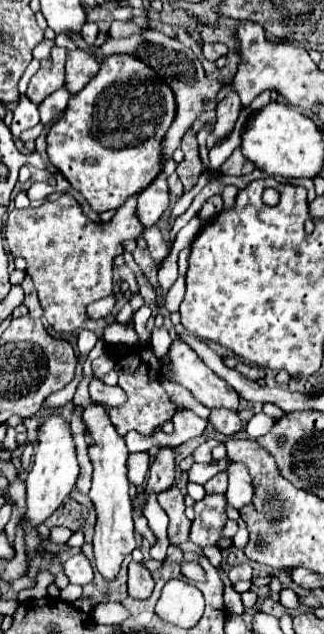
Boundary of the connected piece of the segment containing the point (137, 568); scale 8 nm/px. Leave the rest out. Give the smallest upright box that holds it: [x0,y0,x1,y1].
[129,563,153,599]

